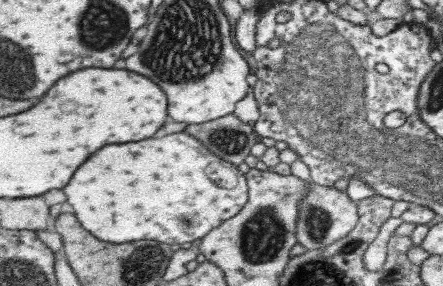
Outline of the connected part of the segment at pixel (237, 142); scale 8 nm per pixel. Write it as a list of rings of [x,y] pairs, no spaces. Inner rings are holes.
[[[231,113],[205,123],[185,126],[185,133],[200,141],[213,155],[236,166],[249,155],[249,148],[260,142],[260,136],[254,133],[251,123],[243,123]]]

